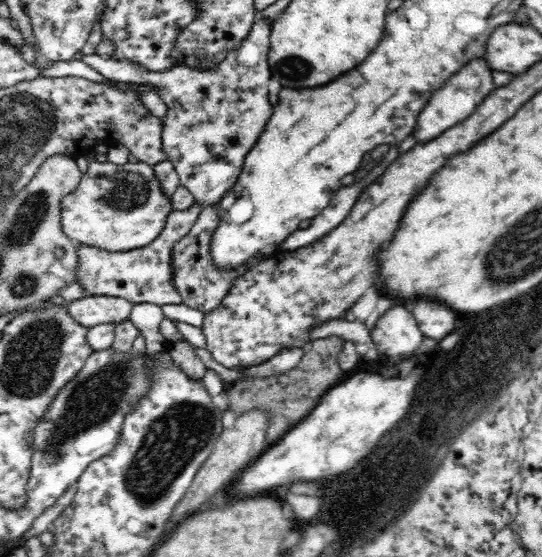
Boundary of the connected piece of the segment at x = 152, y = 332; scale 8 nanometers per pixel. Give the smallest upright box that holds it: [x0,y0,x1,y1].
[129,302,171,355]

